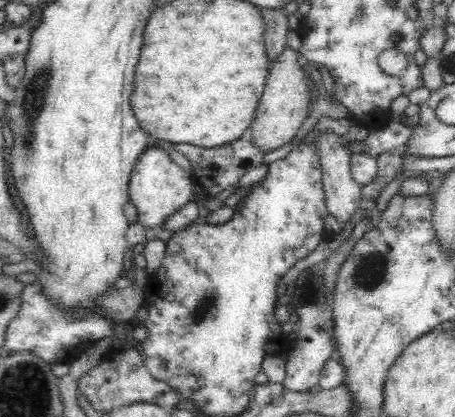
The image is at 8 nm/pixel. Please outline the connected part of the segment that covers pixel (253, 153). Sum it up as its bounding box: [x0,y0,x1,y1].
[172,128,266,200]

